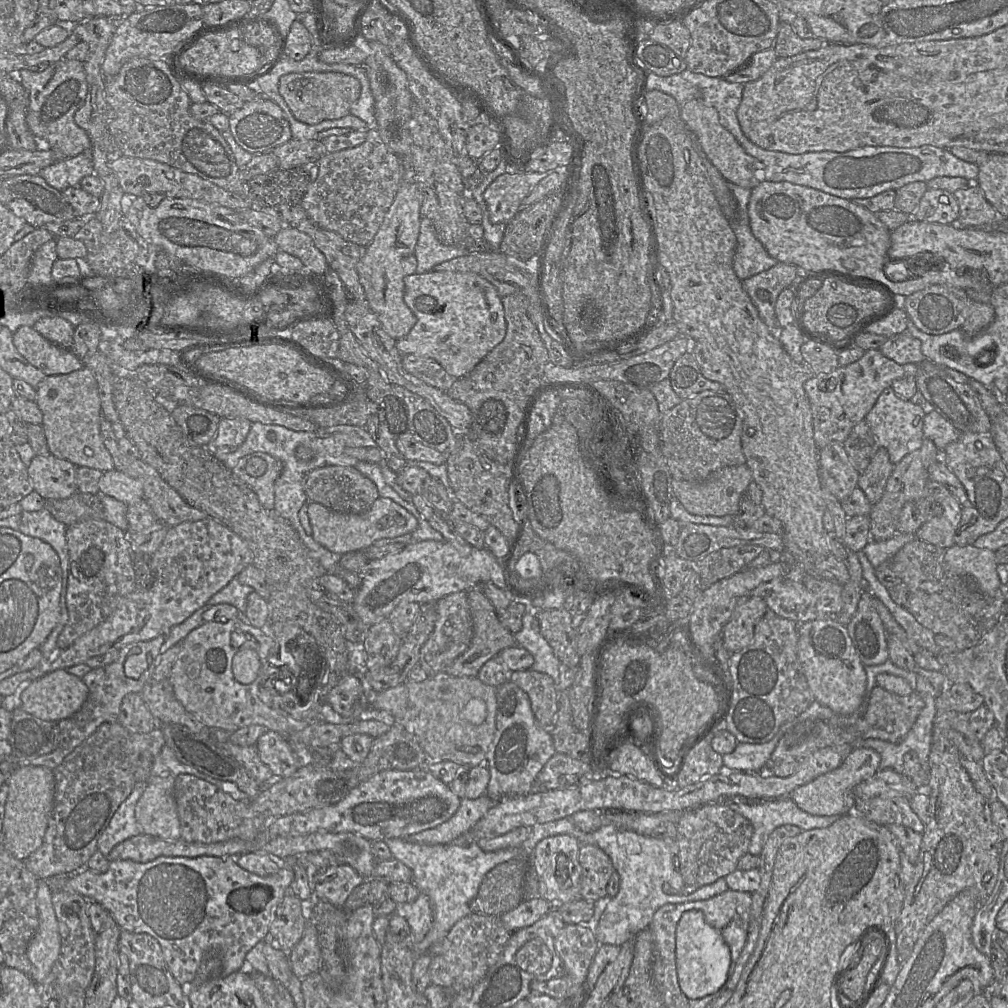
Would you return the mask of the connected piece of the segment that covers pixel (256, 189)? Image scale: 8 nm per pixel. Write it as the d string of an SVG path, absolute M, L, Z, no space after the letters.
M302 166L279 168L247 181L251 192L270 207L301 204L310 183L309 172Z

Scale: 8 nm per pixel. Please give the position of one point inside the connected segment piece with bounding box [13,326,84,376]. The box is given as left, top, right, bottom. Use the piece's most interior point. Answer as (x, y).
(52, 359)

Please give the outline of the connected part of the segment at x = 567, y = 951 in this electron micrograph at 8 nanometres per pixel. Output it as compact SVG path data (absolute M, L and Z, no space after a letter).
M568 924L555 939L554 946L565 967L565 975L548 981L533 981L530 985L531 993L546 994L557 1000L575 994L582 996L590 965L599 948L594 933L586 924Z

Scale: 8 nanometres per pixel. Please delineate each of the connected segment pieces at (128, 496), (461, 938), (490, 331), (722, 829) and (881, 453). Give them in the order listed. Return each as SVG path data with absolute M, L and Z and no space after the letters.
M113 469L103 472L99 480L99 494L104 494L125 504L135 504L144 499L144 487L140 480Z
M471 913L463 917L453 925L447 936L430 950L430 984L454 989L456 993L472 987L498 961L511 935L500 916Z
M430 271L405 276L404 285L404 301L417 321L407 336L396 342L396 347L402 355L432 358L447 373L458 379L469 374L490 351L503 341L507 323L502 298L496 288L480 275L472 272Z
M709 803L684 810L676 828L678 871L684 880L683 894L691 894L737 870L739 859L748 852L752 835L752 824L734 812L728 803Z
M880 447L871 459L868 467L860 474L858 488L865 493L872 505L882 497L894 466L889 459L888 451Z

